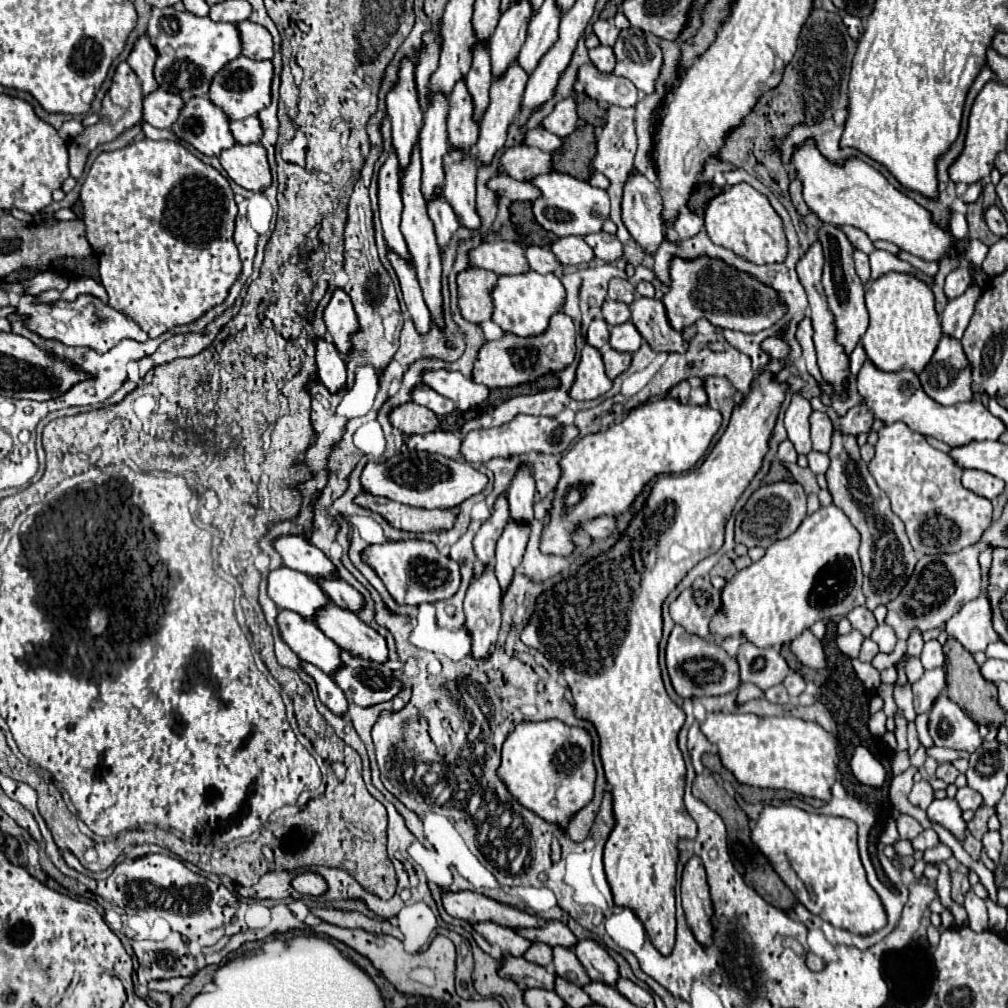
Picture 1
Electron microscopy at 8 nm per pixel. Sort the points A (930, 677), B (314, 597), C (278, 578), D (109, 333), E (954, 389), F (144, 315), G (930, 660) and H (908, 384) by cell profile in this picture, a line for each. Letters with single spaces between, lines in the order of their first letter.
A
B C
D
E
F
G
H

